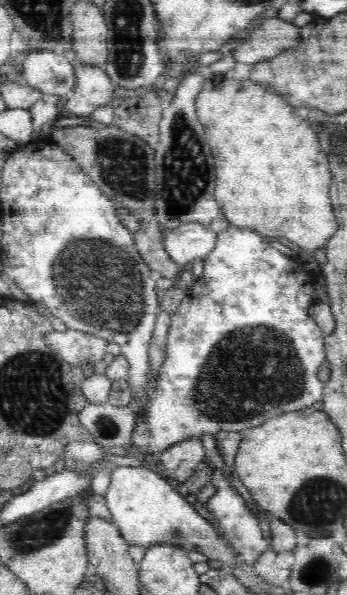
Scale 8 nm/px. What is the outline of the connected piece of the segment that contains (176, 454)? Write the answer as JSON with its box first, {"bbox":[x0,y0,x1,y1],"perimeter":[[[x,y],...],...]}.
{"bbox":[160,440,205,482],"perimeter":[[[185,440],[161,453],[160,469],[181,482],[187,480],[194,473],[197,464],[203,463],[204,458],[205,451],[200,440]]]}

